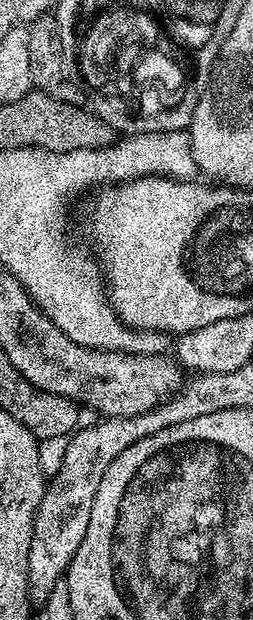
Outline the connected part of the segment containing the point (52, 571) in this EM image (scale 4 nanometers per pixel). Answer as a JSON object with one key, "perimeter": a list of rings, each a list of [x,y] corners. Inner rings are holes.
{"perimeter":[[[134,416],[132,419],[102,418],[91,428],[83,427],[65,445],[63,465],[54,477],[49,479],[46,493],[38,507],[34,519],[34,533],[30,553],[28,554],[28,582],[30,583],[30,598],[34,602],[46,601],[50,592],[63,583],[65,574],[70,569],[76,550],[80,550],[80,542],[84,542],[84,534],[88,530],[88,518],[92,518],[92,502],[96,502],[96,490],[100,490],[100,482],[104,482],[102,468],[108,470],[128,446],[144,439],[144,417]],[[82,432],[82,433],[81,433]],[[82,444],[86,444],[86,456],[90,456],[90,468],[82,468],[78,472],[78,460],[86,460],[82,456]],[[94,464],[102,464],[98,472],[94,472]],[[82,476],[82,480],[78,480]],[[86,476],[94,476],[90,480],[90,488],[78,488],[78,484],[86,484]]]}

